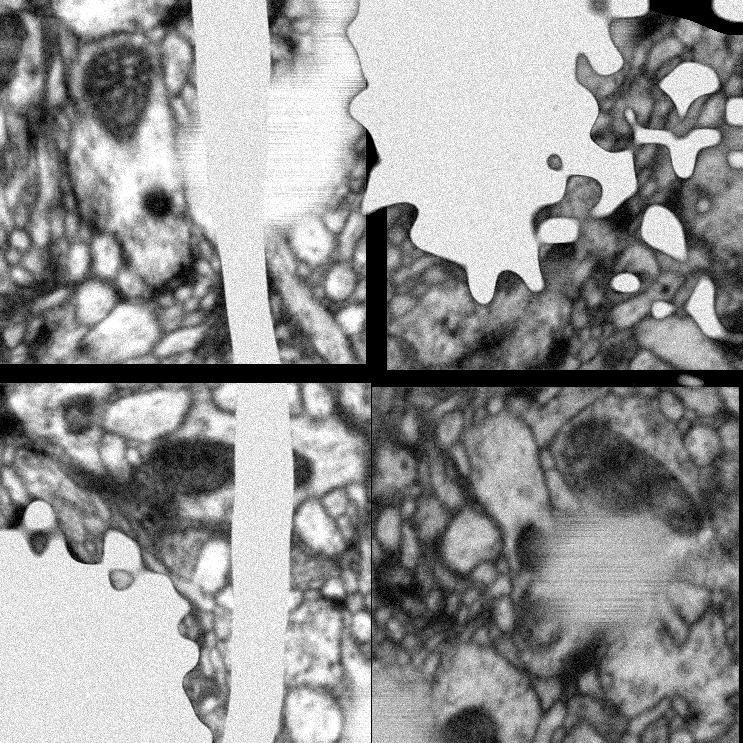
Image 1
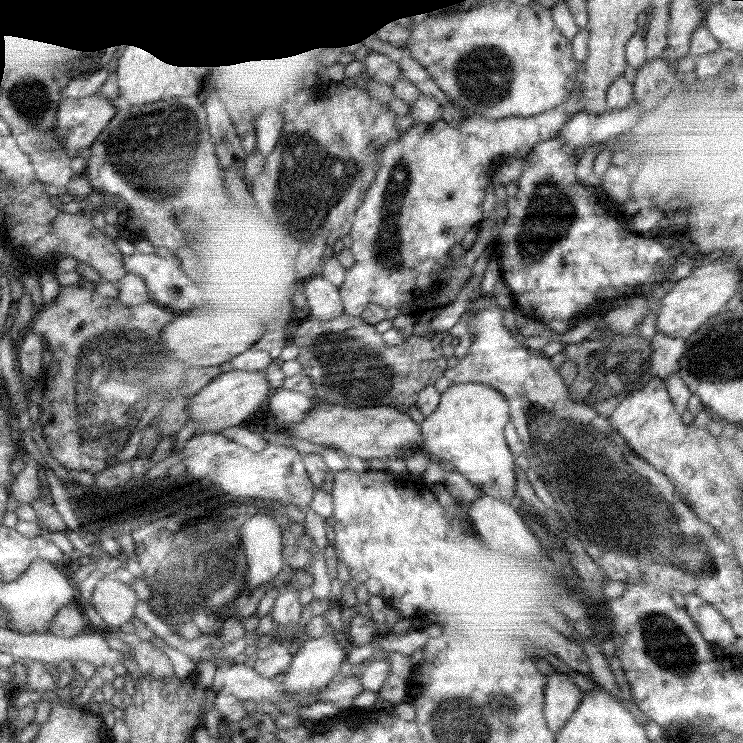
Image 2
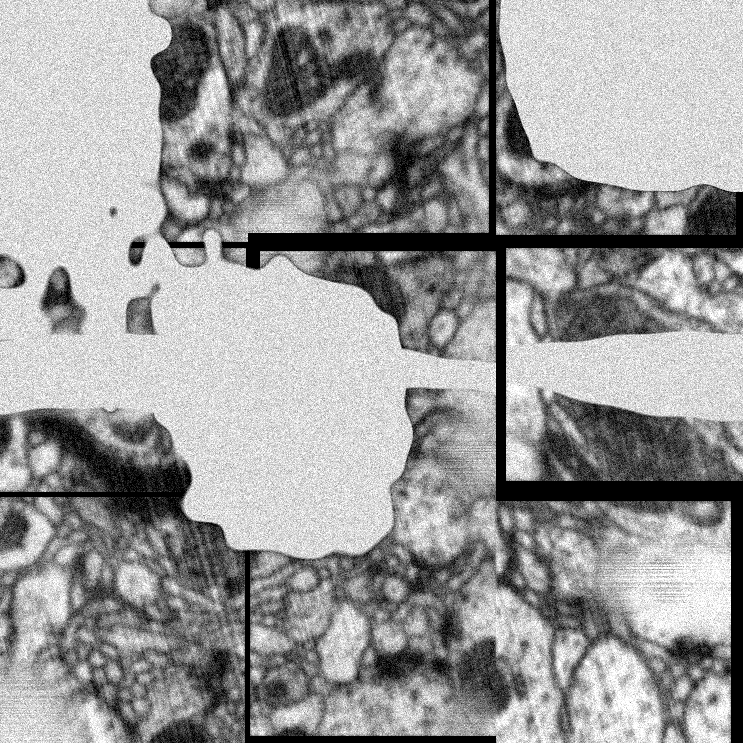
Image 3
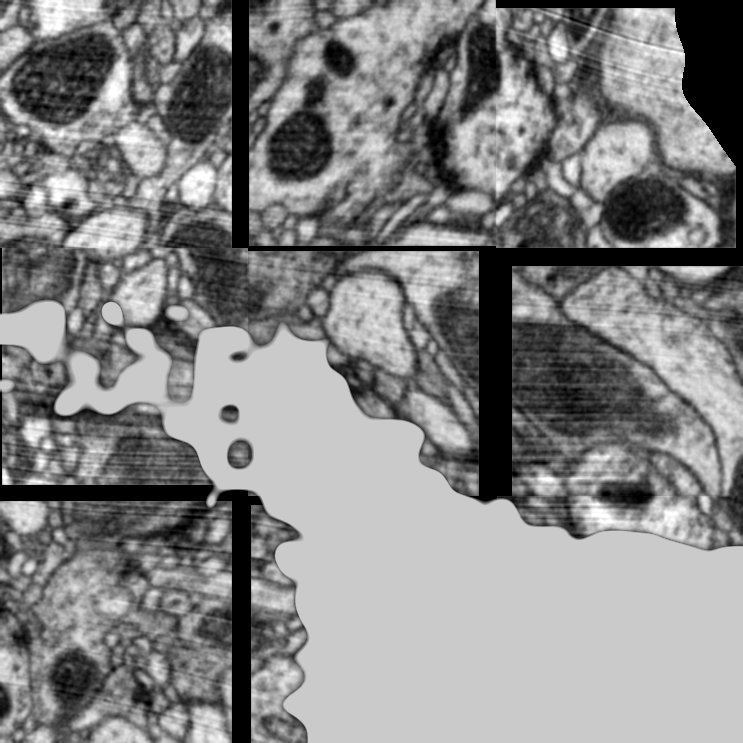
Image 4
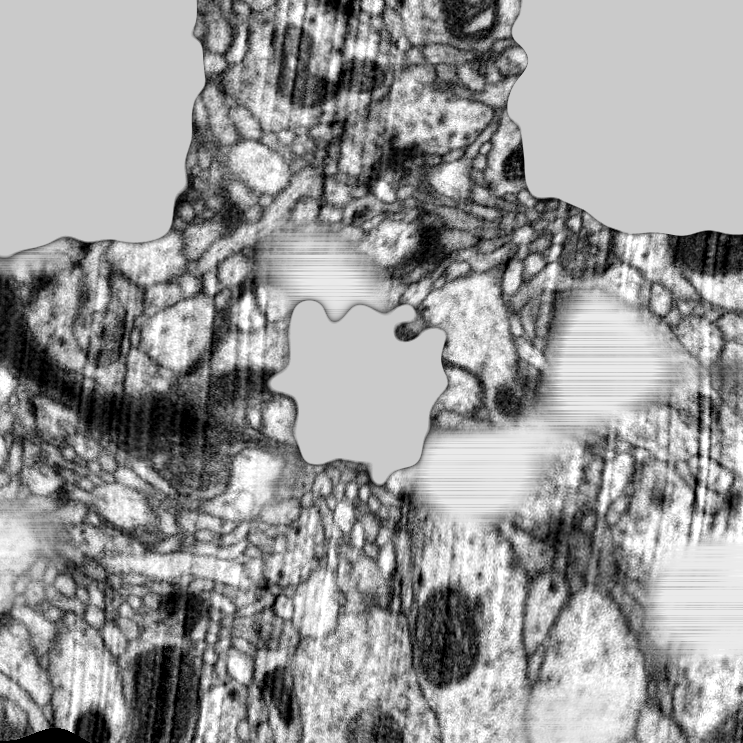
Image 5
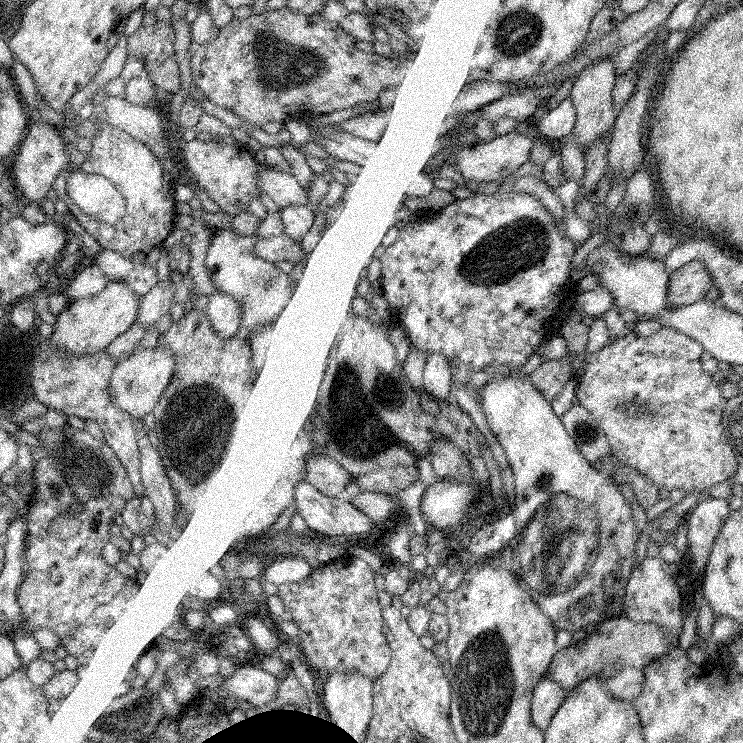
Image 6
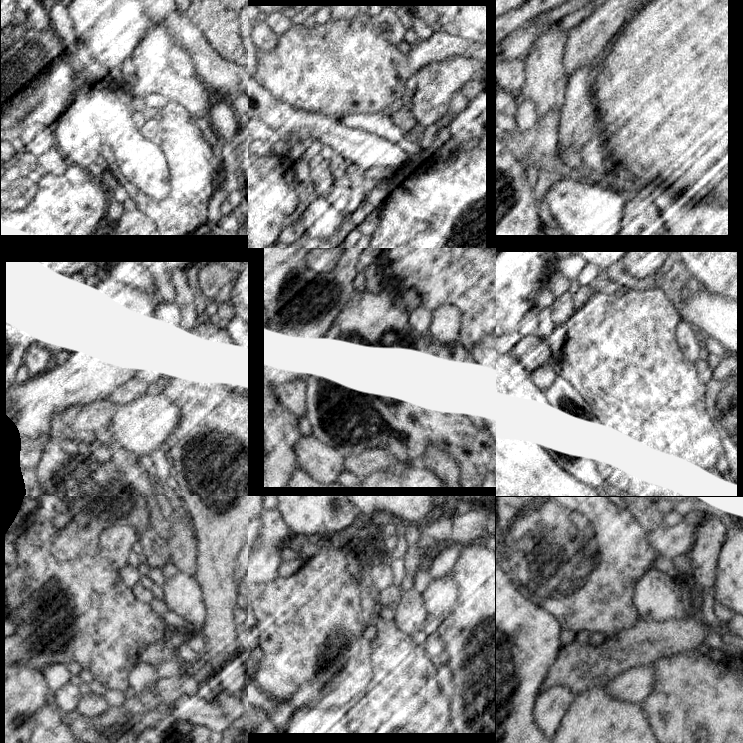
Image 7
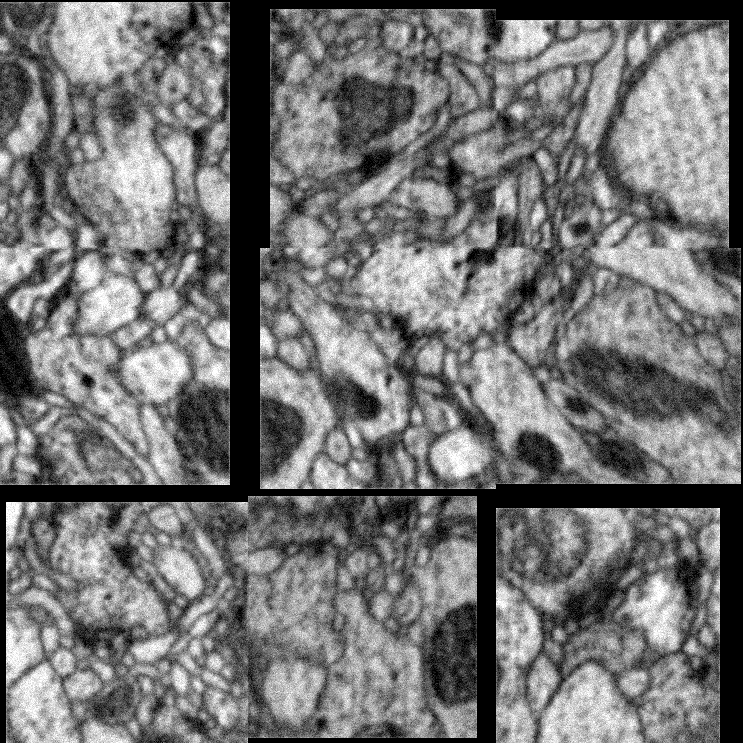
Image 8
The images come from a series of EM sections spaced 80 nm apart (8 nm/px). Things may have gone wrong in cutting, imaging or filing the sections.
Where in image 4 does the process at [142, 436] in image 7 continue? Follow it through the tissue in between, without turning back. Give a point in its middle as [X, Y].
[136, 303]

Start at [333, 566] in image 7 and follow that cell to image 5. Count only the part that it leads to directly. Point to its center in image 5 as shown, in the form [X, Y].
[293, 553]

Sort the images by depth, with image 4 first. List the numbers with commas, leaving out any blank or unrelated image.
4, 2, 3, 5, 1, 8, 6, 7

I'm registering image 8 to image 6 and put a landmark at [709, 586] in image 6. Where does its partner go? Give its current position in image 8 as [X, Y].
[711, 598]

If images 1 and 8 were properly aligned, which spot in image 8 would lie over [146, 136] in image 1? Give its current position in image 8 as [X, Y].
[148, 146]

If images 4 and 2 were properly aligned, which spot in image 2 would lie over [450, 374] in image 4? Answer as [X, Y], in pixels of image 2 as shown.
[540, 486]

